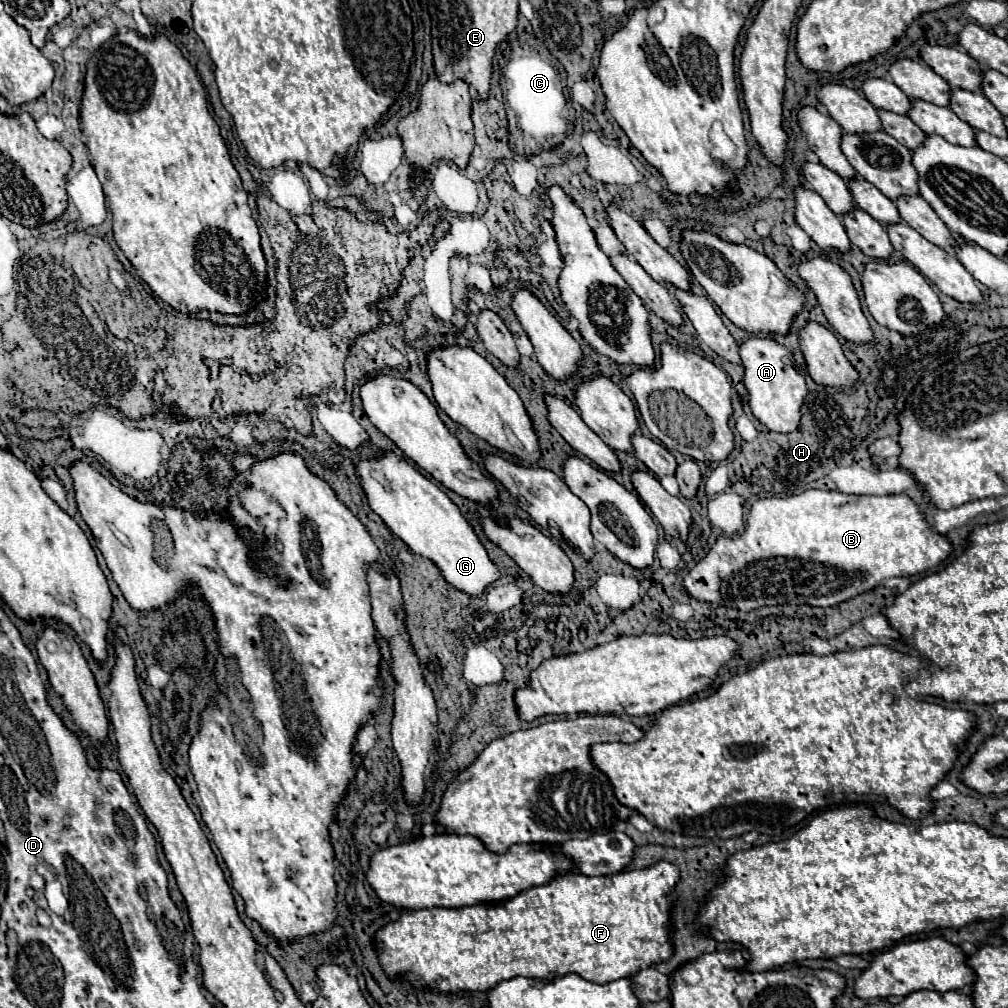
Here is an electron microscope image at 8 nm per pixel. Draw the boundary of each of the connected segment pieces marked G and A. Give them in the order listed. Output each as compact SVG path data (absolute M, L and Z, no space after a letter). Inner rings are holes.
M382 450L374 460L354 462L354 470L366 492L368 506L408 544L414 554L430 558L448 584L470 596L480 596L482 590L500 576L496 564L488 558L458 506L402 456L396 456L392 450Z
M752 336L738 344L738 354L744 366L744 386L750 394L752 414L774 432L794 432L794 428L798 428L798 412L808 390L804 376L794 370L792 352L774 338Z

